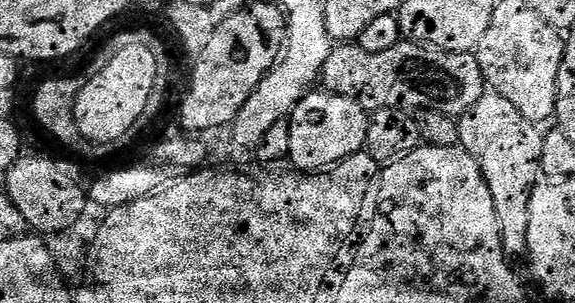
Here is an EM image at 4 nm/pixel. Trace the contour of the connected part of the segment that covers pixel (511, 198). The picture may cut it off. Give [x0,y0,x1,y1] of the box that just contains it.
[458,91,544,259]

